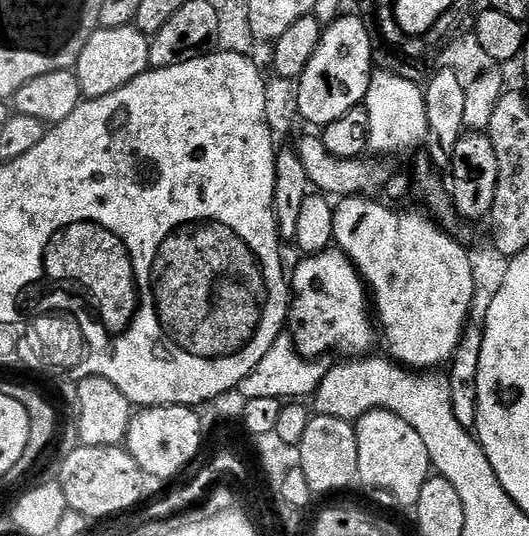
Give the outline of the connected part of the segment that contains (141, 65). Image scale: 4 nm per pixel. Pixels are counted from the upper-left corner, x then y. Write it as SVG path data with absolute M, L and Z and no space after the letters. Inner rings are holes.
M136 26L128 28L103 28L91 34L87 46L77 59L77 81L81 87L82 97L94 100L103 98L123 86L127 86L135 78L148 72L149 66L149 41L150 37L140 32Z

